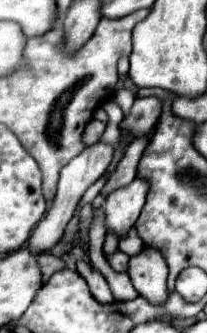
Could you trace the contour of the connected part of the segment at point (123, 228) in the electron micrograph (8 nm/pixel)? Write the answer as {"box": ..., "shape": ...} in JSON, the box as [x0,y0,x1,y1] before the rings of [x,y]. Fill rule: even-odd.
{"box":[102,177,148,237],"shape":[[[138,177],[130,185],[112,191],[102,207],[106,213],[108,229],[114,231],[118,237],[124,235],[136,223],[140,209],[146,203],[146,195],[148,195],[148,181]]]}

